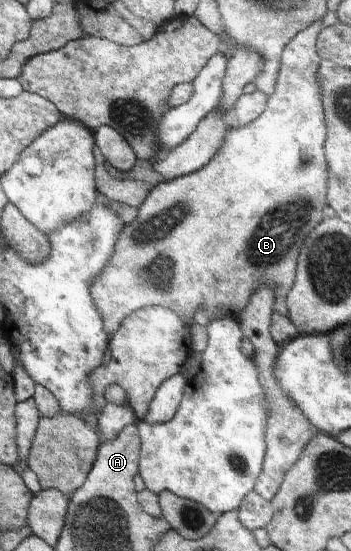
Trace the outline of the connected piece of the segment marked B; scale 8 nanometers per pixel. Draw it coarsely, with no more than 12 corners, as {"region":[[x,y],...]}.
{"region":[[319,23],[266,110],[152,186],[89,286],[237,319],[324,220]]}

